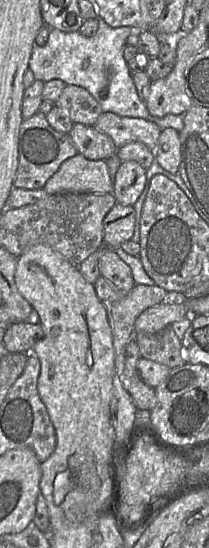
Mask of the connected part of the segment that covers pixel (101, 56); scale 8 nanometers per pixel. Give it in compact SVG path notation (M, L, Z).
M99 16L97 20L98 30L93 37L85 37L79 31L63 32L49 28L47 43L44 46L34 43L29 59L28 69L33 72L35 80L47 82L59 79L67 85L81 86L98 101L103 112L142 118L157 124L161 130L173 128L180 133L184 127L186 113L169 114L164 117L152 116L145 102L142 102L137 94L132 71L123 57L126 40L134 29L128 26L112 28Z

